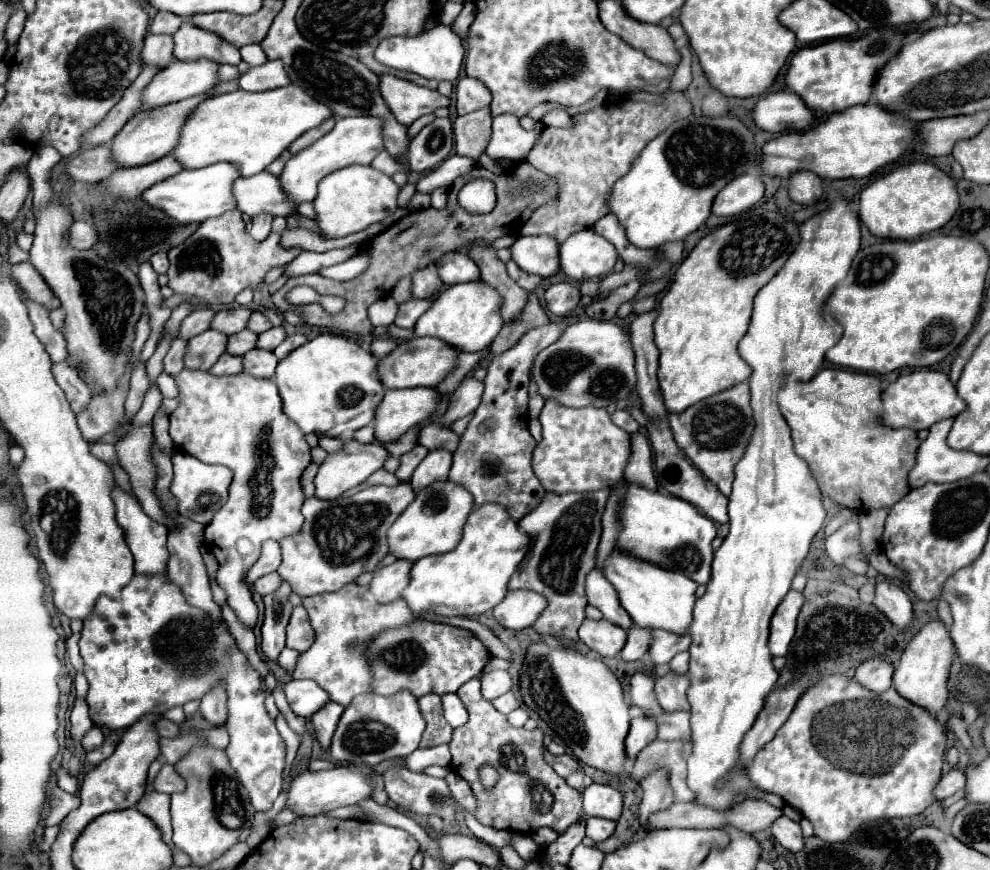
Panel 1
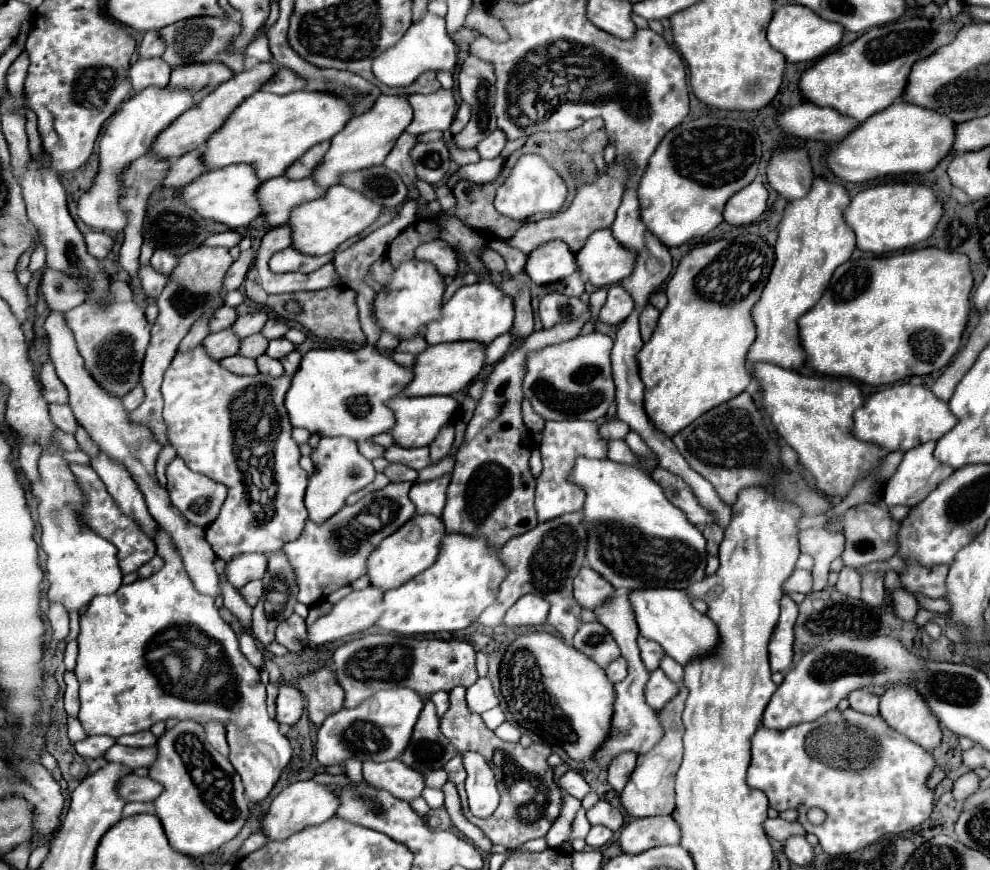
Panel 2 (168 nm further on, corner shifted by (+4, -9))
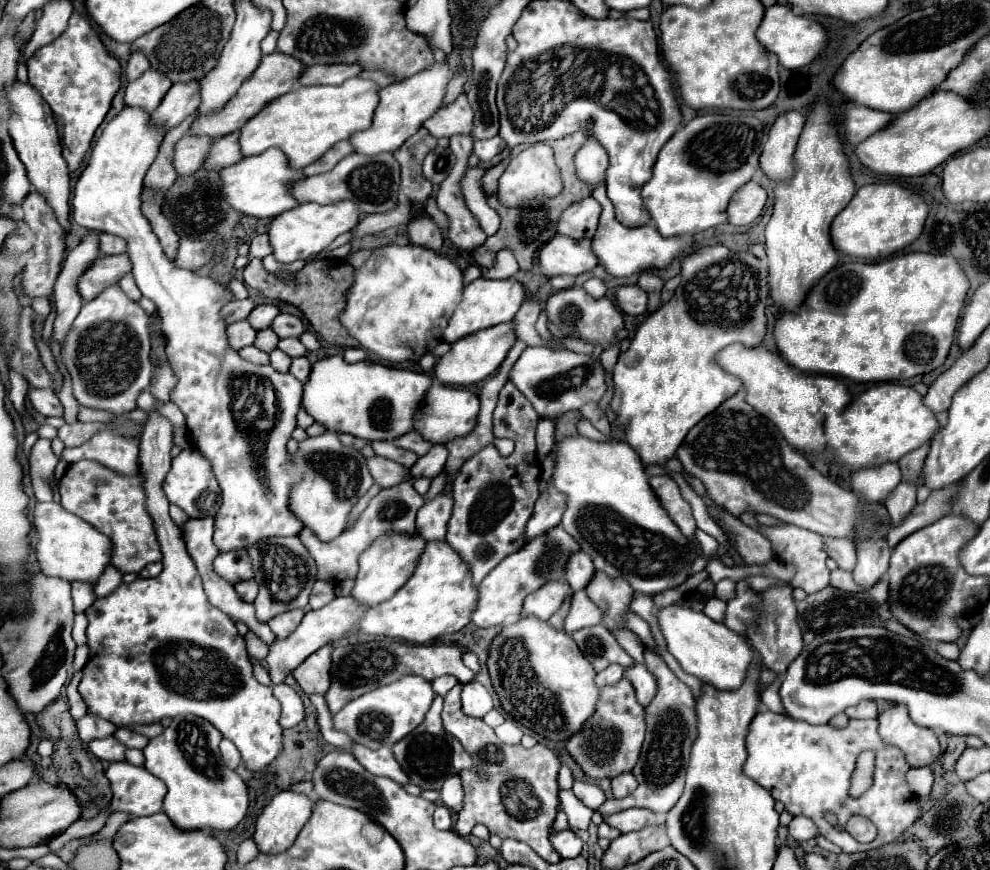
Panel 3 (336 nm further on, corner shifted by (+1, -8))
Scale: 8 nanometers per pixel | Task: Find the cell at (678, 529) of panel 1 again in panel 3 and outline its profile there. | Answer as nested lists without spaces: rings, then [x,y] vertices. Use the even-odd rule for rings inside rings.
[[[581,435],[559,443],[553,485],[569,497],[561,521],[563,529],[591,555],[597,571],[611,579],[627,579],[633,591],[655,597],[691,577],[691,567],[701,555],[701,547],[695,539],[683,537],[679,527],[671,523],[647,479],[649,475],[629,443],[597,443]]]

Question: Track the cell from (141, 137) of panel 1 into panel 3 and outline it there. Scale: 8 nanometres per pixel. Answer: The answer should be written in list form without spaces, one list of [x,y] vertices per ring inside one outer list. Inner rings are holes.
[[[271,53],[271,55],[263,55],[259,67],[251,73],[251,77],[247,77],[241,85],[241,89],[235,93],[235,99],[231,99],[231,103],[227,103],[227,107],[223,107],[223,111],[211,111],[211,115],[203,115],[203,119],[199,119],[199,123],[195,123],[195,127],[189,129],[189,135],[209,135],[209,137],[223,137],[227,133],[235,133],[239,131],[253,115],[255,111],[259,111],[265,103],[273,101],[279,95],[285,95],[293,89],[293,85],[297,83],[297,77],[303,71],[303,63],[299,63],[299,59],[283,55],[283,53]]]

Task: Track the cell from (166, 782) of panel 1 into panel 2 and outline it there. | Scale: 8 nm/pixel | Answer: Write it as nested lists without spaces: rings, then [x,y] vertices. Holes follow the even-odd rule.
[[[132,772],[118,780],[116,790],[124,802],[154,802],[164,788],[158,782],[150,780],[148,776],[140,778]]]

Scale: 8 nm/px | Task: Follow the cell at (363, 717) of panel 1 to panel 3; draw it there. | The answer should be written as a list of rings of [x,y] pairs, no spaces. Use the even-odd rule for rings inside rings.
[[[407,675],[395,683],[373,689],[349,701],[339,713],[333,715],[333,729],[349,735],[355,743],[365,745],[369,749],[393,747],[393,743],[401,741],[423,721],[433,697],[435,693],[431,689],[431,683],[427,683],[419,675]]]

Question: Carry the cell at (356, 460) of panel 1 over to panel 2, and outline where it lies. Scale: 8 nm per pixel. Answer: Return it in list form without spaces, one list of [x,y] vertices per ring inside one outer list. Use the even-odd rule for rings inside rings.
[[[344,436],[342,438],[320,438],[318,446],[312,450],[312,462],[314,462],[314,472],[308,480],[304,504],[306,504],[310,520],[316,520],[316,524],[322,524],[328,518],[332,518],[346,504],[346,498],[350,494],[368,486],[376,476],[372,462],[360,456],[354,440],[348,440]]]

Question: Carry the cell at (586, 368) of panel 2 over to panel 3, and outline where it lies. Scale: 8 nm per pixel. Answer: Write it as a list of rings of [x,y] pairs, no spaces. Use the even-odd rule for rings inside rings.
[[[527,347],[511,369],[509,379],[531,401],[539,417],[557,419],[559,415],[581,409],[587,403],[599,403],[607,391],[605,371],[597,359],[569,349]]]

